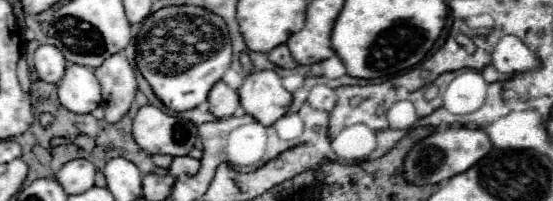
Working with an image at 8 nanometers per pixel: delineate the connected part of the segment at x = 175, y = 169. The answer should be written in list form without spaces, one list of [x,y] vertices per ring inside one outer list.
[[[182,156],[182,158],[174,158],[170,168],[168,168],[168,174],[172,178],[180,178],[180,176],[194,176],[200,168],[200,162],[190,158],[190,156]]]

